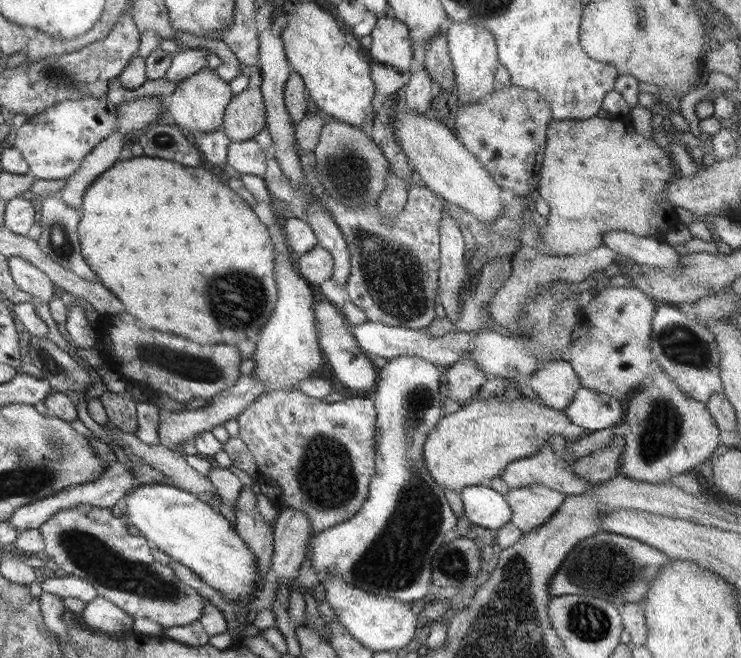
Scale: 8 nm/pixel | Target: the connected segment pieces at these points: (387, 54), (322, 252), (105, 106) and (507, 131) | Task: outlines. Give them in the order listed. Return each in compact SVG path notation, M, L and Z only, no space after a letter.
M391 13L377 16L370 54L373 61L407 74L412 64L410 32Z
M320 245L311 252L295 259L296 272L309 284L320 285L333 274L333 257Z
M107 96L64 100L30 116L17 129L13 147L17 148L29 164L29 170L42 180L62 180L72 176L80 167L84 157L100 143L106 135L116 131L116 105Z
M518 86L497 87L479 102L461 105L455 116L459 141L482 163L500 188L528 195L538 188L552 110L536 91Z

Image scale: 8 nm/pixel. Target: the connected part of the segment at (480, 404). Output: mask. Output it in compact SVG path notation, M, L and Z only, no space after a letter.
M498 395L489 400L471 399L462 405L458 411L443 415L443 417L428 434L424 442L424 460L426 469L434 477L434 481L442 489L450 489L460 494L464 487L488 484L494 477L499 477L506 465L515 460L535 455L542 444L548 444L550 436L562 436L566 441L578 440L580 436L588 436L591 431L572 424L564 411L557 411L549 406L534 401L530 396L510 400L504 395Z

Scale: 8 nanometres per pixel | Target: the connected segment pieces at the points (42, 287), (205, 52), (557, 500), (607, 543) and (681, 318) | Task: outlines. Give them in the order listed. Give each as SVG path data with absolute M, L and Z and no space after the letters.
M11 257L8 260L11 276L16 282L16 286L27 293L32 301L50 303L51 299L59 293L50 278L46 274L38 273L34 266L26 260L21 257Z
M202 47L178 51L178 53L174 54L165 77L168 81L176 82L176 84L182 82L195 72L206 68L208 56L211 53L208 49Z
M536 484L511 488L505 498L512 512L511 523L525 534L555 516L565 495L548 486Z
M598 531L596 534L580 540L563 558L556 574L552 574L550 596L584 595L608 600L620 606L626 602L643 602L648 594L650 582L656 578L662 566L671 558L649 544L636 541L627 536L620 536Z
M664 305L654 312L650 347L652 347L654 365L668 374L672 382L676 383L686 395L705 403L712 394L724 392L719 376L720 351L714 333L696 319L686 318L678 306Z

